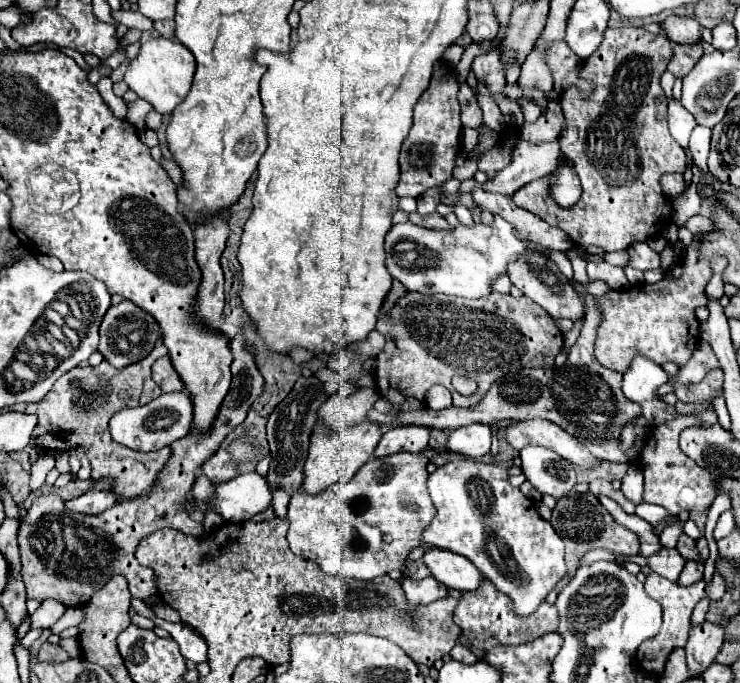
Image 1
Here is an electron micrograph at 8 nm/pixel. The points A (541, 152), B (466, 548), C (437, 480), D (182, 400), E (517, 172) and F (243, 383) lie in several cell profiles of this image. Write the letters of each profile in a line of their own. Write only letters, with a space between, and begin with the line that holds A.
A E
B C
D
F

